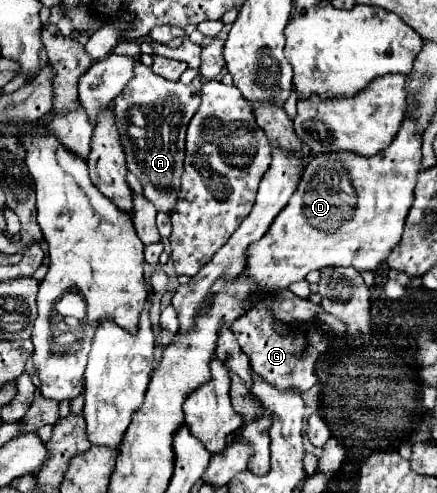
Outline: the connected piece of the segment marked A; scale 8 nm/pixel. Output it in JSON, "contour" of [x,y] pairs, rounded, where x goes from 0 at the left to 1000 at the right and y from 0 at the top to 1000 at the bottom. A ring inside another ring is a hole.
{"contour":[[[311,126],[307,130],[307,154],[288,170],[288,178],[279,183],[275,203],[284,203],[288,215],[270,215],[265,219],[265,256],[270,256],[275,288],[279,288],[284,308],[288,308],[293,345],[316,357],[316,365],[330,377],[330,402],[343,406],[357,418],[357,426],[366,426],[366,430],[394,430],[394,422],[403,418],[403,389],[412,385],[426,256],[430,256],[435,239],[449,231],[449,223],[458,215],[458,183],[449,183],[439,170],[421,174],[416,166],[384,166],[380,158],[352,150],[348,138],[330,134],[325,126]],[[320,223],[325,223],[325,235],[334,227],[334,260],[330,264],[316,260]]]}

